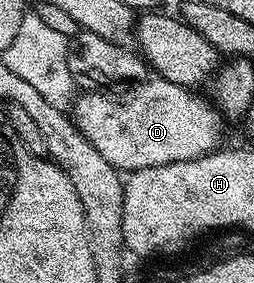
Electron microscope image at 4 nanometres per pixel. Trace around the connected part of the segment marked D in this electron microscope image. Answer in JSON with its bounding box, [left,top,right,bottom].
[74,75,226,171]

